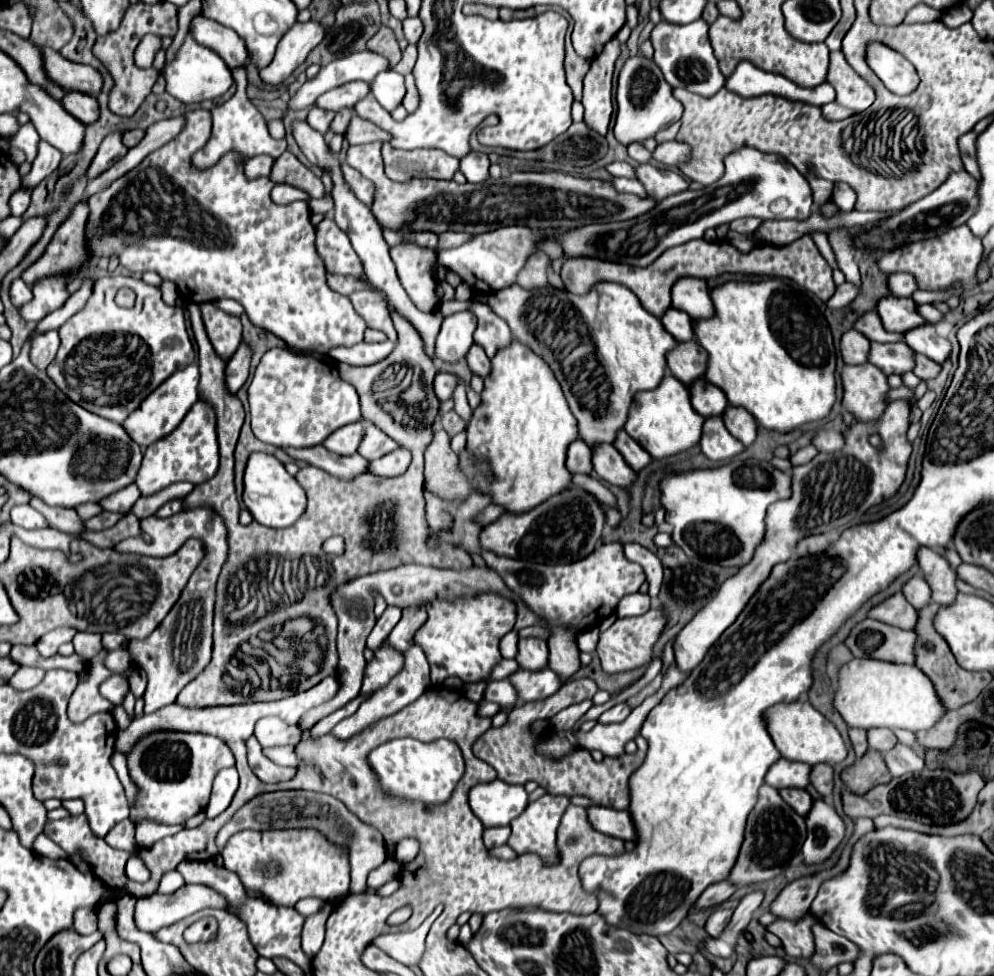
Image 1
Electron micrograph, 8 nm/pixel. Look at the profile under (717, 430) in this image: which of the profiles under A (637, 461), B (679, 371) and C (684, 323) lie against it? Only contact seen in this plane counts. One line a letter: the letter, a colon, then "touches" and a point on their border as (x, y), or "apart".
A: apart
B: apart
C: apart

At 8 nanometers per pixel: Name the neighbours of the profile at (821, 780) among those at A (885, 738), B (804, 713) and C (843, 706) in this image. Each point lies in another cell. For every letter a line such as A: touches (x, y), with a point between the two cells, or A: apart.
A: apart
B: touches (822, 763)
C: apart

